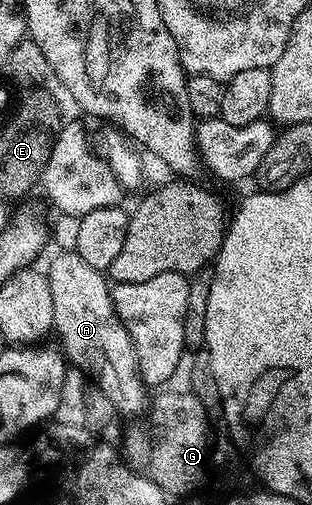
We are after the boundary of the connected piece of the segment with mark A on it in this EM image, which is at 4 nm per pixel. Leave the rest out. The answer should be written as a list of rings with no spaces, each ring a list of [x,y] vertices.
[[[60,250],[55,254],[52,265],[46,268],[46,275],[54,302],[52,327],[55,335],[60,335],[59,347],[63,355],[90,378],[122,414],[138,411],[144,404],[146,385],[136,370],[130,334],[126,334],[112,305],[112,290],[105,273],[94,270],[94,266],[86,266],[75,251]]]

